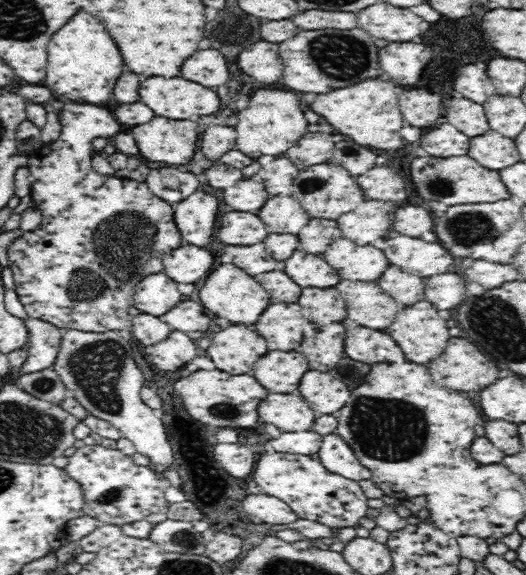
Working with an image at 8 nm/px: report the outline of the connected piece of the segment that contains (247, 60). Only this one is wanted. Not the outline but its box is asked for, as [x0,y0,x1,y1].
[238,42,282,84]

